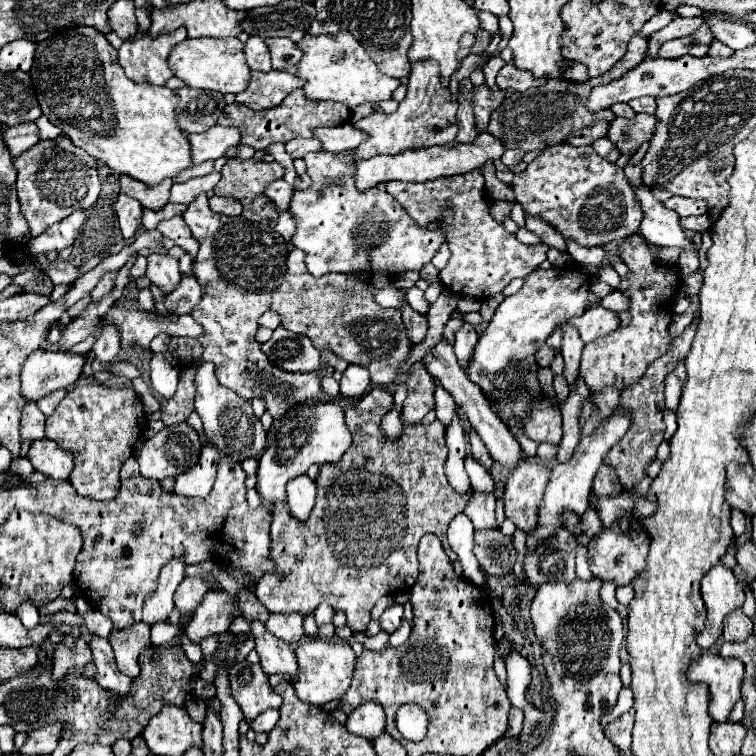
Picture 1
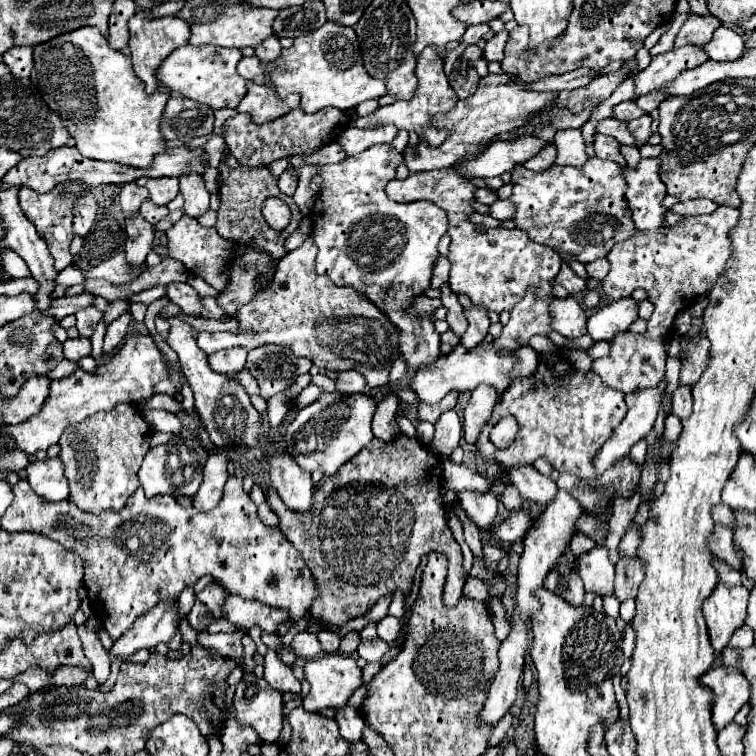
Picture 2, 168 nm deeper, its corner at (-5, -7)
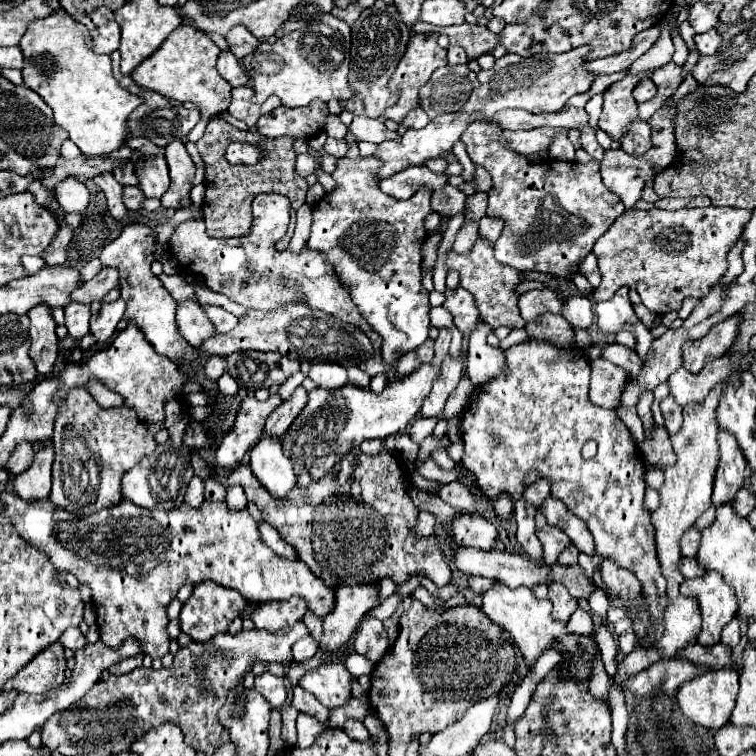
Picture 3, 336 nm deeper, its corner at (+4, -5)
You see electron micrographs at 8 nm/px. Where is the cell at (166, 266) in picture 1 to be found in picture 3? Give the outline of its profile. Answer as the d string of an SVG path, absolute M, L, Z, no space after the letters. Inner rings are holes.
M183 301L177 305L177 327L183 335L183 339L191 347L199 347L207 337L215 335L213 323L207 319L203 307L197 301Z

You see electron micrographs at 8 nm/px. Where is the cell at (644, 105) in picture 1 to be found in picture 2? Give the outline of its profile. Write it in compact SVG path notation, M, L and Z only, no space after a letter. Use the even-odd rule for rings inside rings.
M652 91L652 93L648 93L648 95L638 97L638 99L636 99L636 105L638 105L640 109L644 109L646 113L652 113L654 109L658 109L658 105L660 105L664 99L666 99L664 93L660 93L660 91L654 93L654 91Z

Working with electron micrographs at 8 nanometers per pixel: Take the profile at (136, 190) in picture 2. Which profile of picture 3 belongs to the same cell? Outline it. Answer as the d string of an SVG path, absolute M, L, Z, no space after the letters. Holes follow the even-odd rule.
M125 165L113 169L113 177L123 185L123 187L135 187L139 181L135 177L135 165Z

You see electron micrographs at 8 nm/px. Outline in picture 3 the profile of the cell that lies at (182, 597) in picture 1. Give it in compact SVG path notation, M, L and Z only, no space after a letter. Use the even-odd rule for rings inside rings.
M203 581L201 585L195 587L193 595L189 597L189 601L183 605L181 609L181 631L187 633L193 641L209 641L209 637L213 637L215 633L223 633L227 631L227 625L237 617L237 613L241 609L245 609L249 603L233 589L225 589L213 581Z

